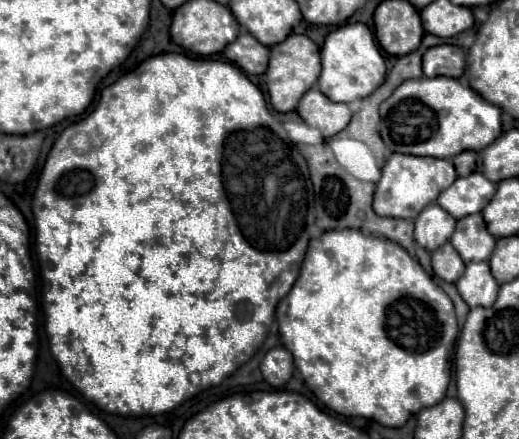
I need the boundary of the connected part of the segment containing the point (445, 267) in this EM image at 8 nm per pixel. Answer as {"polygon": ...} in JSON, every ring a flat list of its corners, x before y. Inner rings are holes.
{"polygon":[[445,243,437,251,433,251,431,263,433,263,435,275,441,277,443,281,449,281,449,283,455,283,465,271,465,263,459,257,459,253,453,249,451,243]]}

